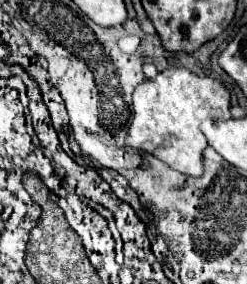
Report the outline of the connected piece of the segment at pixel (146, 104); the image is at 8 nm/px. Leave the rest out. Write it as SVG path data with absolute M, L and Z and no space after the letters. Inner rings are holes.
M185 67L165 69L135 89L133 121L127 129L125 145L155 155L183 175L201 177L207 139L199 127L205 119L231 119L229 107L229 91L223 83L211 77L197 77Z

